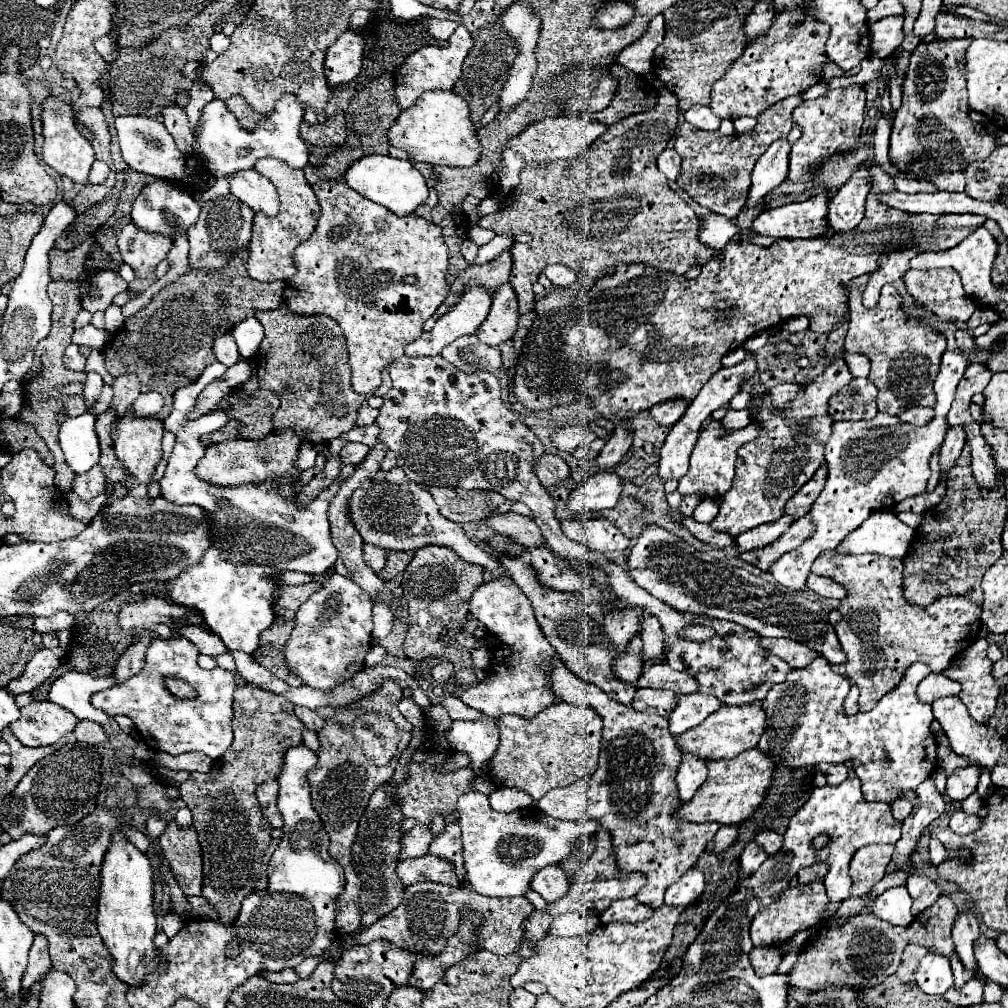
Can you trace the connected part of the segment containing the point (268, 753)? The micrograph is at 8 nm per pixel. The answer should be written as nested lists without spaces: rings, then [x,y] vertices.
[[[244,686],[234,692],[232,728],[234,740],[222,760],[216,760],[208,774],[192,772],[190,778],[180,784],[180,798],[194,816],[194,828],[198,830],[202,846],[202,898],[206,898],[206,902],[218,912],[220,922],[226,924],[236,920],[244,896],[264,884],[260,868],[270,844],[270,826],[260,812],[254,790],[266,780],[276,780],[288,748],[294,744],[302,746],[304,724],[296,718],[294,704],[286,698],[264,692],[256,686]]]

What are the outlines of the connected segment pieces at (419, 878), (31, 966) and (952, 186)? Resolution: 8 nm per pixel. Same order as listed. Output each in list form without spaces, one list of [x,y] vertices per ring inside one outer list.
[[[432,854],[398,862],[396,874],[404,888],[410,884],[416,884],[416,882],[424,882],[424,880],[426,882],[432,880],[432,882],[448,884],[448,886],[460,886],[456,880],[456,874],[454,874],[454,866]]]
[[[36,934],[34,944],[30,948],[30,960],[28,960],[28,970],[24,972],[22,978],[22,994],[28,994],[30,986],[38,980],[44,978],[44,974],[52,968],[50,958],[48,958],[48,940],[44,934]]]
[[[940,172],[932,176],[930,182],[934,182],[938,190],[948,190],[948,192],[962,192],[966,184],[962,172]]]

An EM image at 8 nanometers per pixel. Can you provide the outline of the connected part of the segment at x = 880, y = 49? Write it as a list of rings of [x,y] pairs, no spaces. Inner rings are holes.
[[[888,16],[880,22],[870,24],[870,40],[872,40],[872,56],[888,58],[904,40],[902,34],[904,16]]]

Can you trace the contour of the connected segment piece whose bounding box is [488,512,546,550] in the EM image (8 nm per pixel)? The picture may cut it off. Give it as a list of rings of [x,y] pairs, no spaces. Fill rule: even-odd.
[[[498,514],[498,516],[490,516],[488,524],[502,536],[512,538],[514,542],[518,542],[520,546],[532,550],[532,548],[540,548],[546,544],[544,536],[540,534],[540,528],[536,526],[536,522],[528,516],[520,516],[520,514]]]

